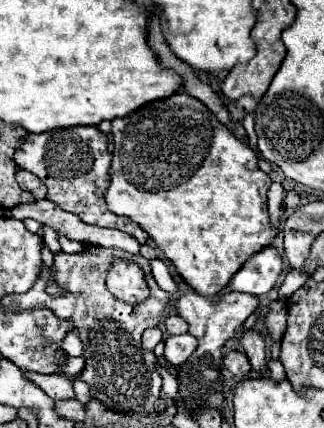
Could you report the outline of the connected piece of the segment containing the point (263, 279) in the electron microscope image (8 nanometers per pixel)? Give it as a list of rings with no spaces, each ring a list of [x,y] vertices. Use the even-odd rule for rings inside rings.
[[[268,246],[256,256],[252,256],[219,294],[232,291],[248,292],[256,296],[266,294],[276,286],[282,272],[284,272],[284,264],[280,254],[276,252],[276,248]]]

